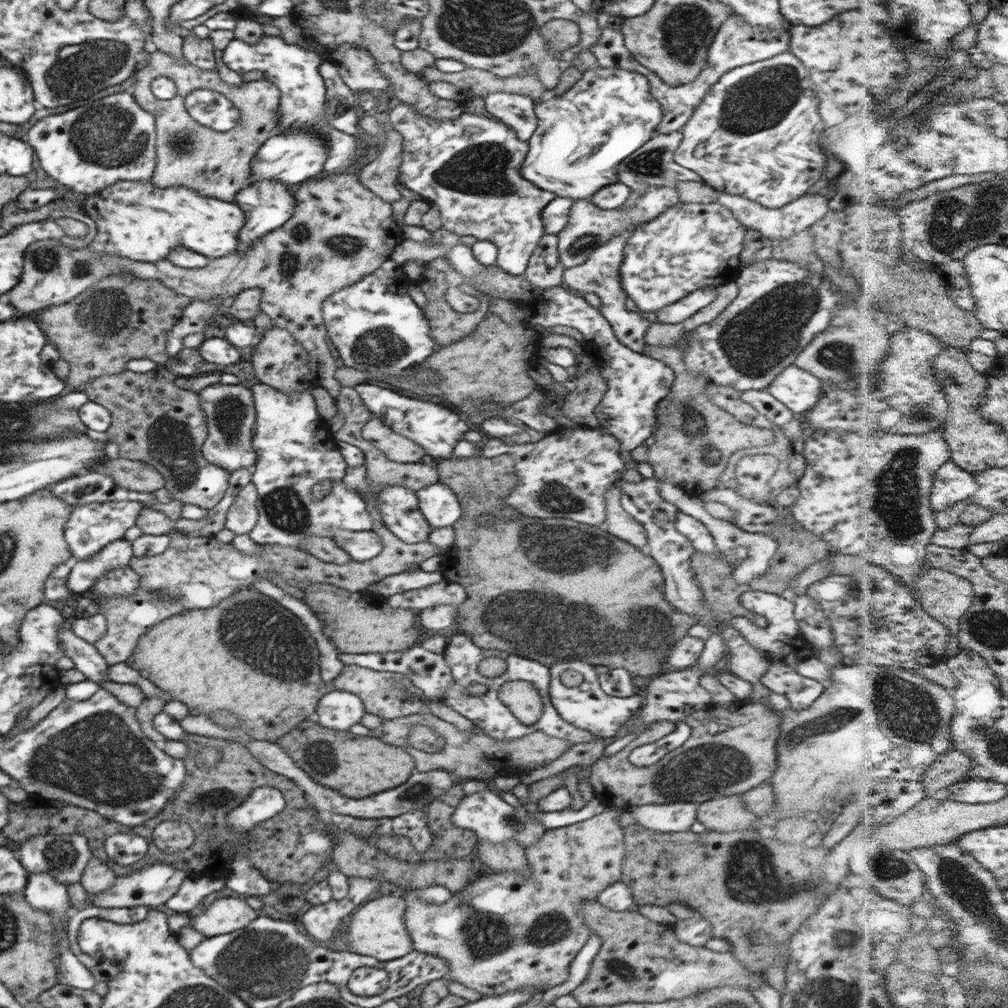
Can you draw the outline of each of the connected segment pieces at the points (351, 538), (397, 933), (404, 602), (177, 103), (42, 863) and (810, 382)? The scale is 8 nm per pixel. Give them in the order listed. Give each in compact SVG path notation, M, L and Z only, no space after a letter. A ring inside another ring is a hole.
M337 529L329 538L354 562L373 558L382 547L381 535L371 530L357 532Z
M395 893L386 896L375 896L360 904L349 916L347 926L343 924L343 932L339 931L339 937L343 938L345 948L361 956L370 956L380 961L395 960L412 951L412 942L403 924L403 910L406 903L403 897L397 897Z
M443 581L418 589L397 592L386 597L386 603L391 608L413 609L418 613L442 604L452 604L456 608L465 599L466 592L460 584Z
M151 48L146 62L133 72L130 90L135 102L154 116L156 132L156 165L151 175L155 188L184 186L195 188L205 196L231 202L233 196L249 183L249 165L259 147L276 132L278 125L278 88L269 81L259 79L239 86L221 82L217 71L201 70L183 58L171 58L168 54ZM157 77L171 79L175 94L170 99L158 99L150 89L150 82ZM206 88L223 94L239 111L239 122L230 131L217 132L195 122L186 111L184 98L197 90Z
M76 834L30 836L20 843L19 849L15 854L27 874L51 873L57 883L65 886L79 883L87 861L94 856L94 852L89 850L87 839L83 835Z
M791 364L777 374L765 391L800 417L821 398L821 384L815 376Z

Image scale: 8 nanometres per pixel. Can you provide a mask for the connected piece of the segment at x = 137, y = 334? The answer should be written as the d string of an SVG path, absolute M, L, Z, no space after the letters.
M113 273L87 287L75 298L63 304L45 307L39 314L37 324L48 342L56 348L59 358L68 363L64 386L76 388L82 384L87 385L96 377L120 374L125 370L125 363L131 359L147 358L156 364L163 364L169 358L165 346L166 334L180 319L182 310L190 301L182 291L171 289L158 279L140 279L129 273Z

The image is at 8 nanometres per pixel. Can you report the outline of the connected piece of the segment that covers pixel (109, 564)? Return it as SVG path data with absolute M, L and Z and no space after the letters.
M126 539L112 540L92 557L70 562L66 587L70 593L90 590L108 570L128 565L131 557L131 542Z

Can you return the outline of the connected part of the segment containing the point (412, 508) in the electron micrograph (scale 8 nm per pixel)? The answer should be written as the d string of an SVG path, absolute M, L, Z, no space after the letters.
M386 486L376 494L370 496L376 500L377 510L379 510L379 518L381 524L391 534L394 534L401 542L407 544L417 544L419 542L427 541L427 537L431 527L425 521L425 518L418 510L418 500L413 490L409 490L401 486Z

